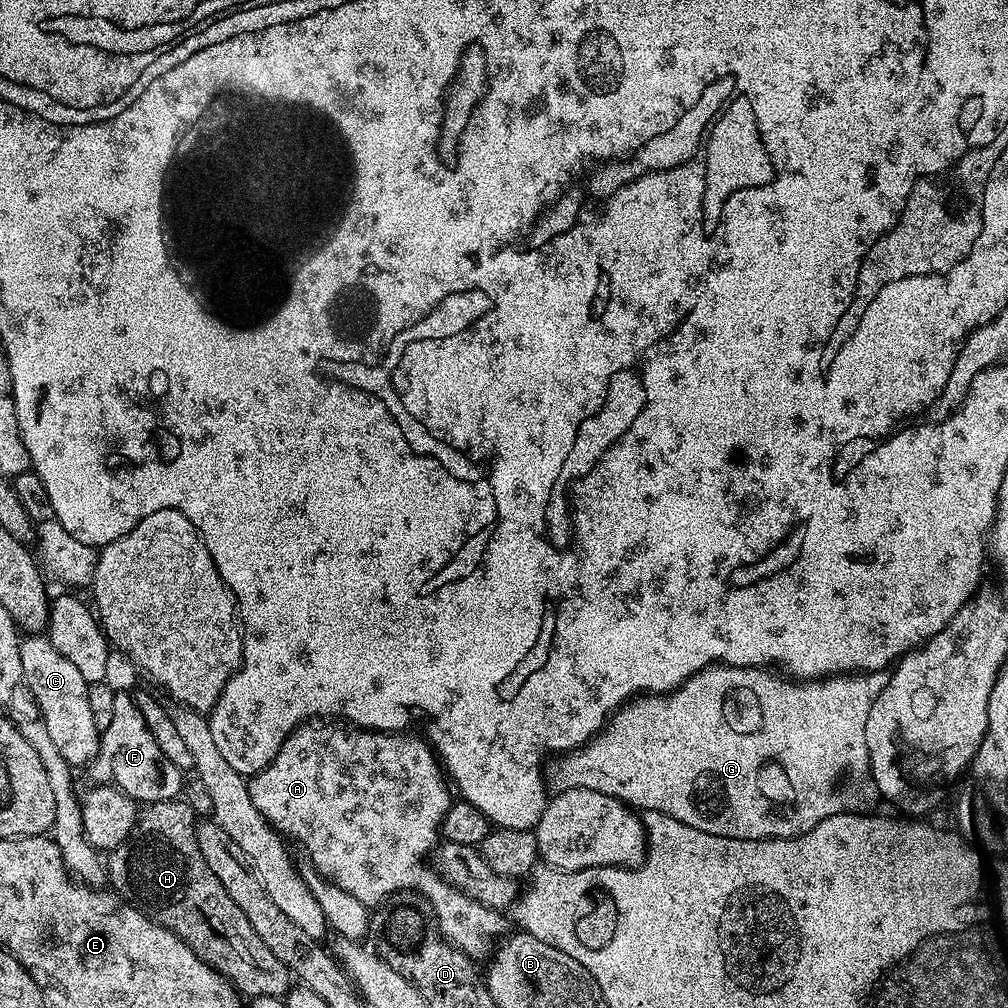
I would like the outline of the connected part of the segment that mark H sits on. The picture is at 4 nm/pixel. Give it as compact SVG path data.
M182 798L167 800L166 802L154 802L153 804L141 807L136 818L136 824L132 828L132 833L117 848L111 849L107 853L107 883L110 885L111 891L115 892L117 896L128 902L135 902L144 915L155 920L157 924L163 924L170 931L177 932L198 955L203 956L209 964L223 972L236 985L237 992L248 998L254 996L279 996L283 998L288 995L289 988L293 987L294 977L292 971L282 962L278 962L278 958L274 958L274 954L268 949L266 942L262 942L262 938L258 938L258 934L254 934L254 926L250 926L250 922L246 922L246 914L242 914L242 910L238 910L238 905L234 903L234 898L230 898L230 894L226 894L222 882L218 882L218 877L210 871L210 866L206 866L206 858L202 858L202 850L198 850L198 838L196 837L197 819L198 817L192 811L192 807Z

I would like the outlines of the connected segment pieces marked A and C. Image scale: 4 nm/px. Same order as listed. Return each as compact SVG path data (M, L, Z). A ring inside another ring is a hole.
M305 722L284 739L275 760L271 764L267 764L257 776L248 780L250 798L254 802L254 806L258 806L260 813L272 823L272 827L281 836L289 841L297 840L304 847L305 854L312 859L310 861L311 867L316 869L325 879L332 881L342 890L349 891L350 894L367 906L379 906L396 892L417 892L418 895L425 896L430 902L432 913L436 916L436 926L449 944L454 945L458 950L462 950L467 956L479 958L479 956L485 955L484 957L487 957L493 951L498 938L503 937L509 931L509 921L501 909L487 908L482 902L472 900L471 897L464 895L454 885L447 884L435 867L428 865L427 868L424 865L424 859L427 856L429 859L433 855L434 849L441 839L440 824L444 820L444 815L447 814L449 806L454 802L454 792L442 771L441 761L433 752L431 744L419 735L416 735L417 737L411 736L399 732L374 732L367 728L345 726L340 722Z
M28 634L21 639L23 687L40 707L38 716L44 720L51 741L58 746L62 757L72 766L87 765L96 757L100 745L100 731L94 726L94 714L90 711L88 683L78 674L77 668L67 658L54 650L47 635Z

